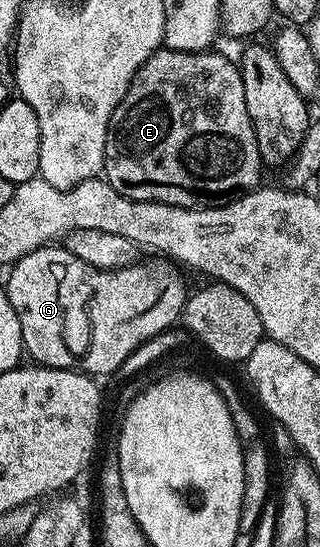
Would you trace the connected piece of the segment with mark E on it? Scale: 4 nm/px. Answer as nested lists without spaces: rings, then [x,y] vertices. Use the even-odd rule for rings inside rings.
[[[158,49],[135,73],[123,101],[109,118],[103,178],[123,197],[176,207],[221,207],[262,186],[259,141],[247,113],[241,68],[217,49]]]

